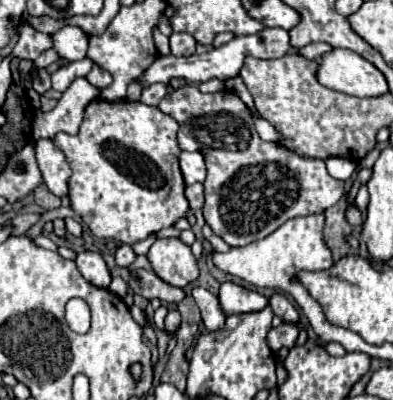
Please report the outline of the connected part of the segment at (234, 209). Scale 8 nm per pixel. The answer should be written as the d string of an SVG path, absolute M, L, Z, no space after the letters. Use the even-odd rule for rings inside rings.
M186 85L168 93L158 109L180 123L180 149L200 151L204 155L208 169L204 181L204 219L230 247L264 239L288 219L322 213L344 197L344 183L328 175L324 161L304 159L274 143L262 141L246 105L230 91L204 95L198 87Z

